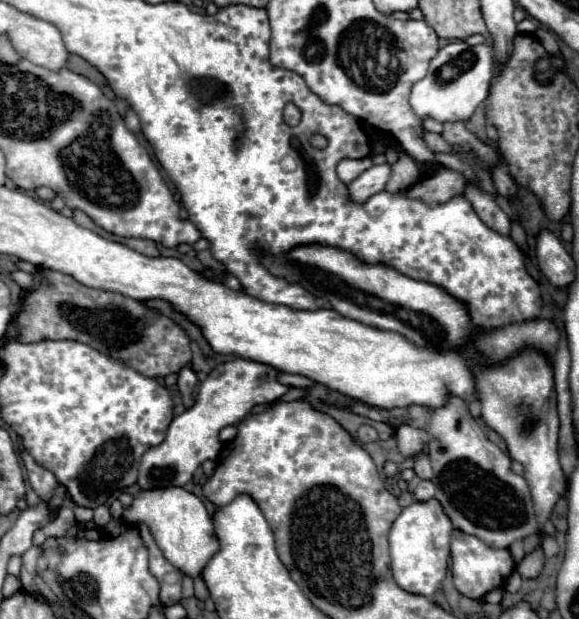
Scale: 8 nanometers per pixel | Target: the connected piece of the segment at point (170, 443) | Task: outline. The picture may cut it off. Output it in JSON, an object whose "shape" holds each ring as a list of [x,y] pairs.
{"shape":[[[233,359],[217,365],[201,383],[195,405],[177,415],[169,425],[165,441],[143,455],[137,479],[139,487],[143,491],[155,487],[185,487],[203,461],[219,457],[219,431],[223,427],[239,423],[255,405],[271,403],[287,391],[289,387],[277,383],[277,371],[269,365],[247,359]]]}

